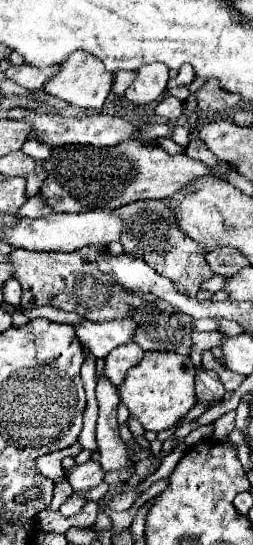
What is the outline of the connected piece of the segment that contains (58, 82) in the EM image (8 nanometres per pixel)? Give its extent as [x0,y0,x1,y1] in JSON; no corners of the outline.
[42,51,114,109]

